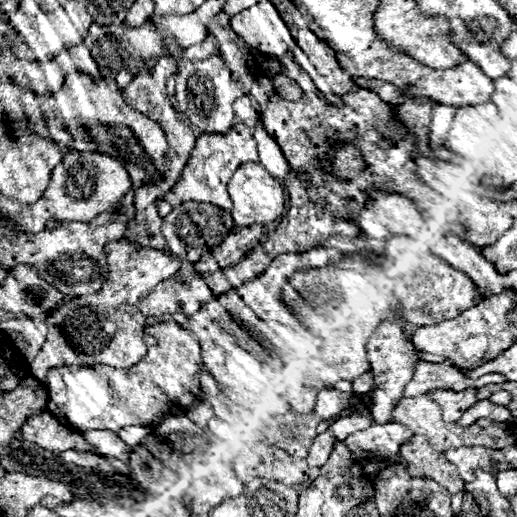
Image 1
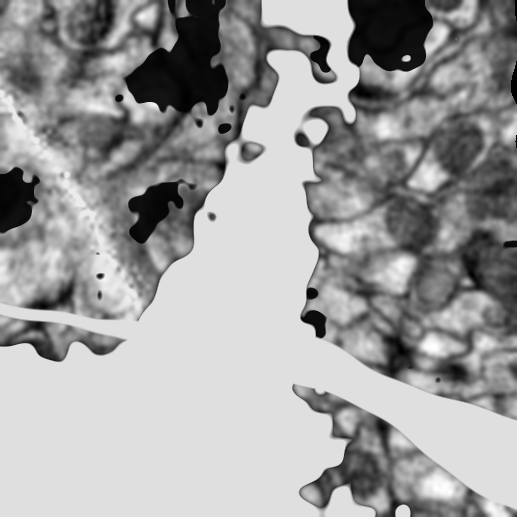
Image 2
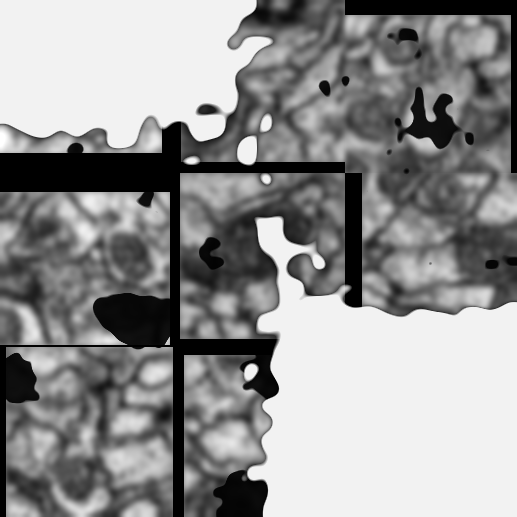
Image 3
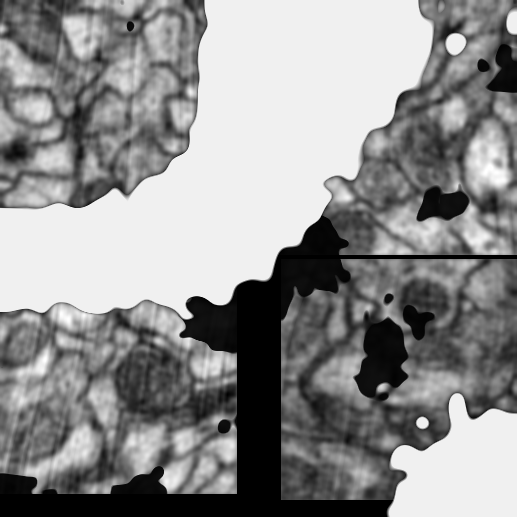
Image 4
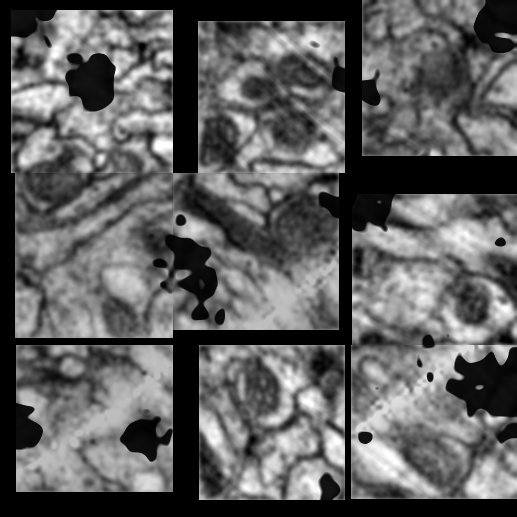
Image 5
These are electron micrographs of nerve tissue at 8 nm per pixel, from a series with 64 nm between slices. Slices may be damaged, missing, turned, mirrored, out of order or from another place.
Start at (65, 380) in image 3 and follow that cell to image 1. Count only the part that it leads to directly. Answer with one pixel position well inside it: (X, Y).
(423, 455)

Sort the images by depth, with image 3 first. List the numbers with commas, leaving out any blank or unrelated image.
3, 4, 2, 1, 5

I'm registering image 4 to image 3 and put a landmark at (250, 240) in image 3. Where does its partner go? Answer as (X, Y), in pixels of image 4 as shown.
(162, 377)

